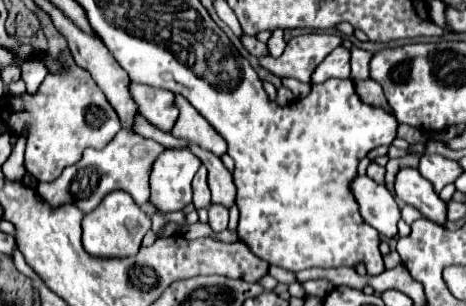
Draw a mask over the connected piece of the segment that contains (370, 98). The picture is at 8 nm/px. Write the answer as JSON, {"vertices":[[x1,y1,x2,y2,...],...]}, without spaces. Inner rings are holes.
{"vertices":[[367,78,367,80,359,80,355,82,355,90,359,94,359,98,367,104,373,104,373,106,379,106,379,108,387,108,387,112,391,112,385,96,383,96,383,88,381,84,377,84,375,80]]}

